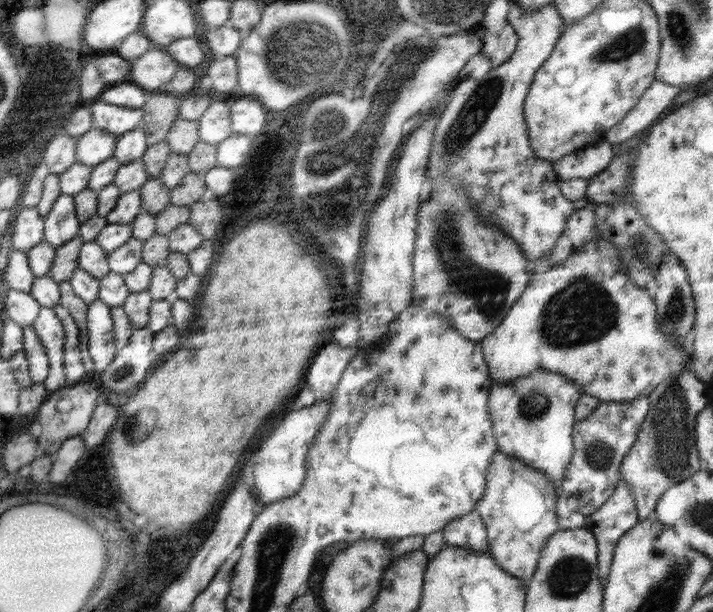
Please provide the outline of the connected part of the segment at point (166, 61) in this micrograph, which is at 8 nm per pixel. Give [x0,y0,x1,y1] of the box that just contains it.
[127,50,178,92]

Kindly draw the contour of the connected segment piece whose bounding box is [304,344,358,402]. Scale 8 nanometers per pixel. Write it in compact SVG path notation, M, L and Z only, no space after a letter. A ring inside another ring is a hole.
M328 344L314 356L312 364L308 366L304 385L308 385L314 392L315 402L329 399L343 370L346 370L349 360L354 358L357 352L357 346L342 348L339 344Z

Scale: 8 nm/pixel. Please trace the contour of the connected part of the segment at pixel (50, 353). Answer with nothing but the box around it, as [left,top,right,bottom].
[32,307,67,392]

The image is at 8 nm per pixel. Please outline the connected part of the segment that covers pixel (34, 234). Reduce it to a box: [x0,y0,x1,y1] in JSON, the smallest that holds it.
[10,207,44,252]

